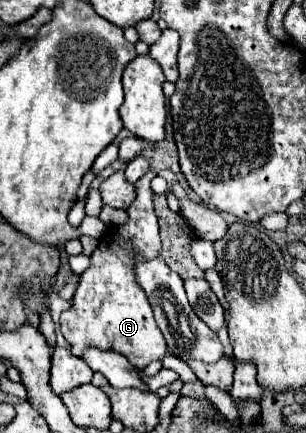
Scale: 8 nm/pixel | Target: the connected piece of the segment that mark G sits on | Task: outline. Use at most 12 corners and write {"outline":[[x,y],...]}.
{"outline":[[149,171],[127,223],[107,229],[61,333],[75,357],[167,353],[133,253],[162,247]]}

